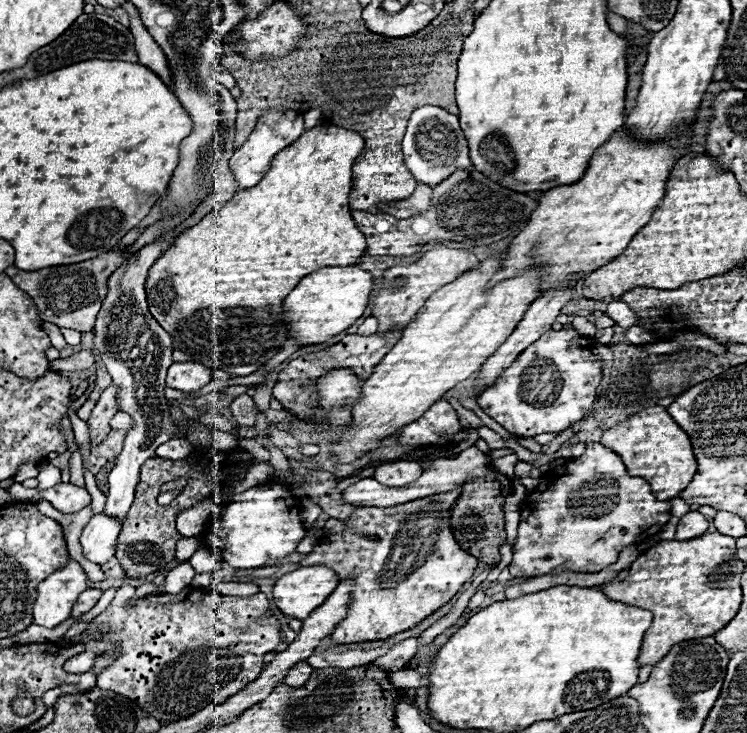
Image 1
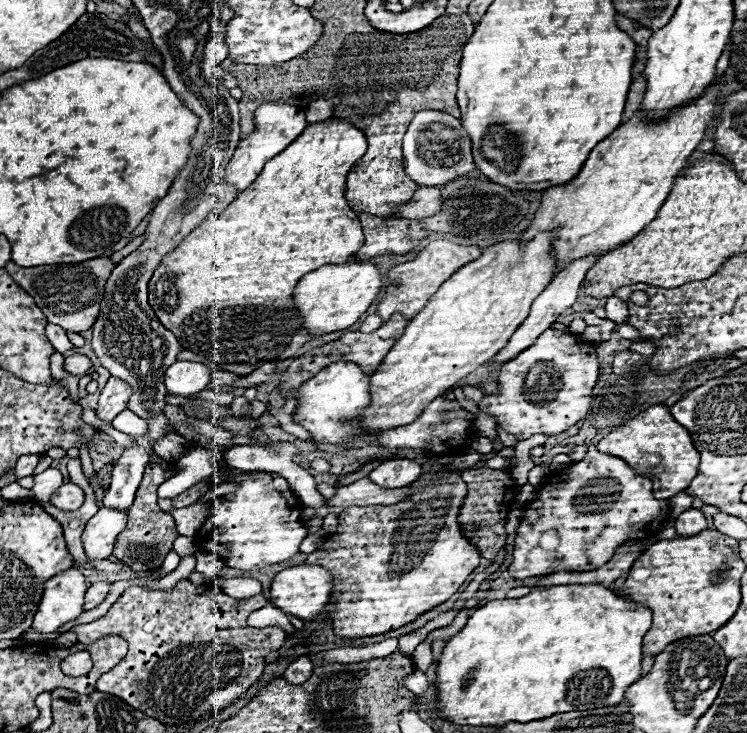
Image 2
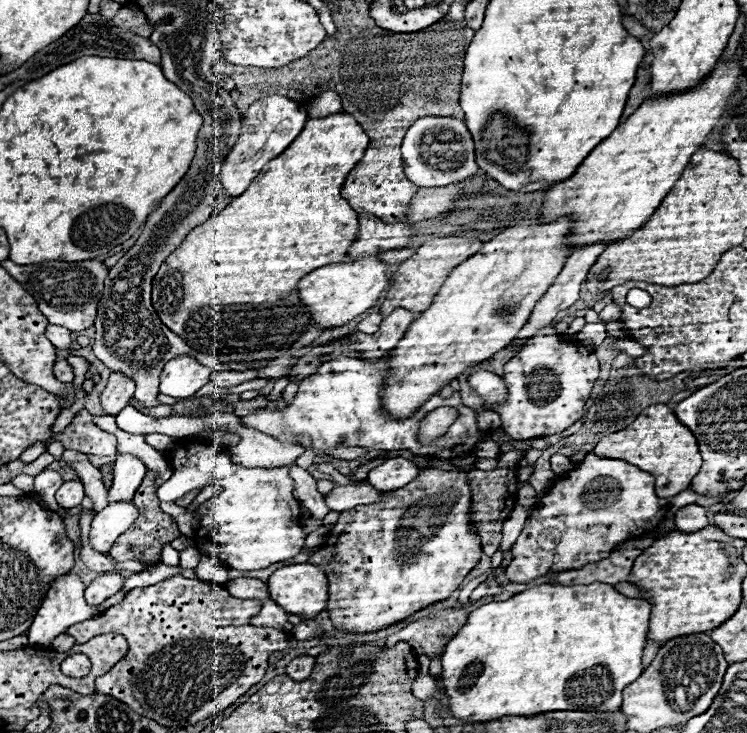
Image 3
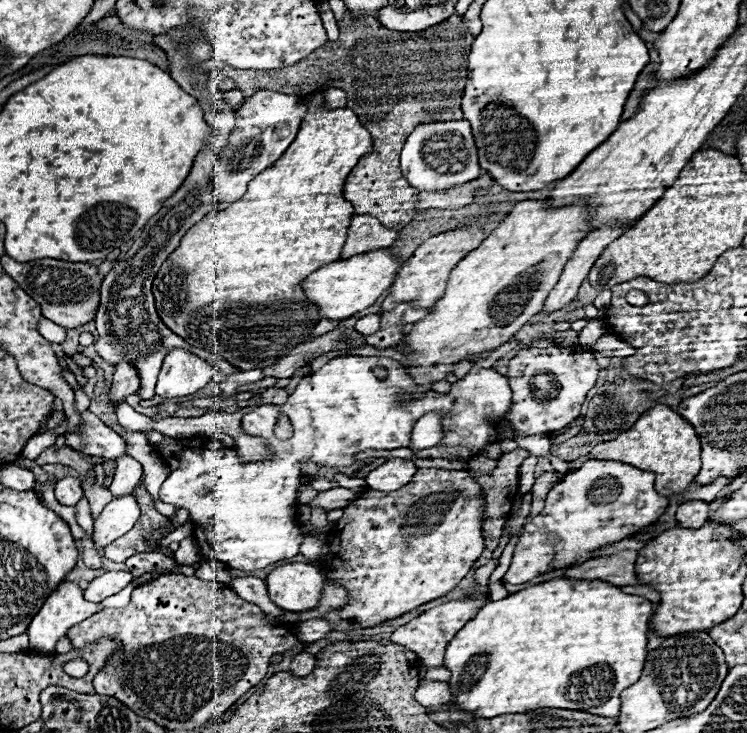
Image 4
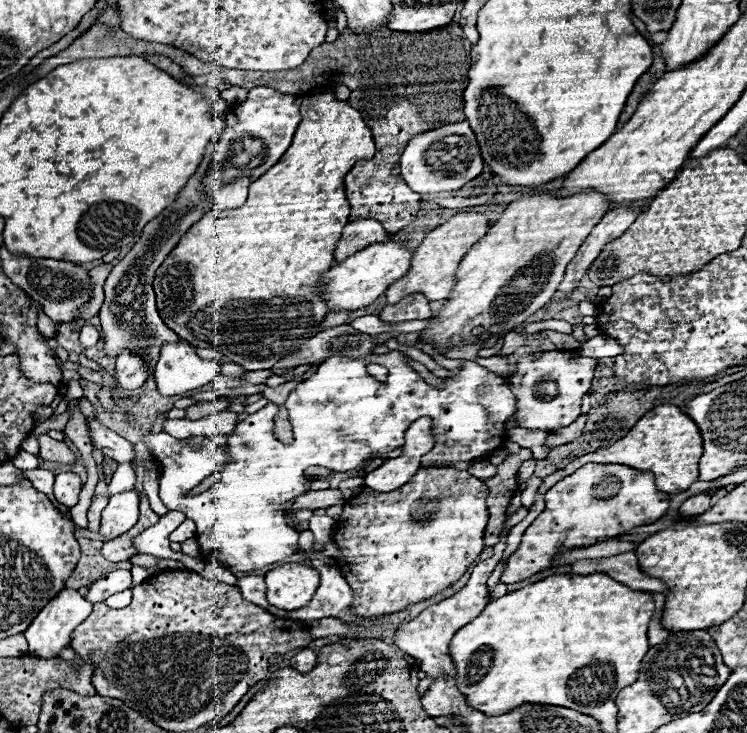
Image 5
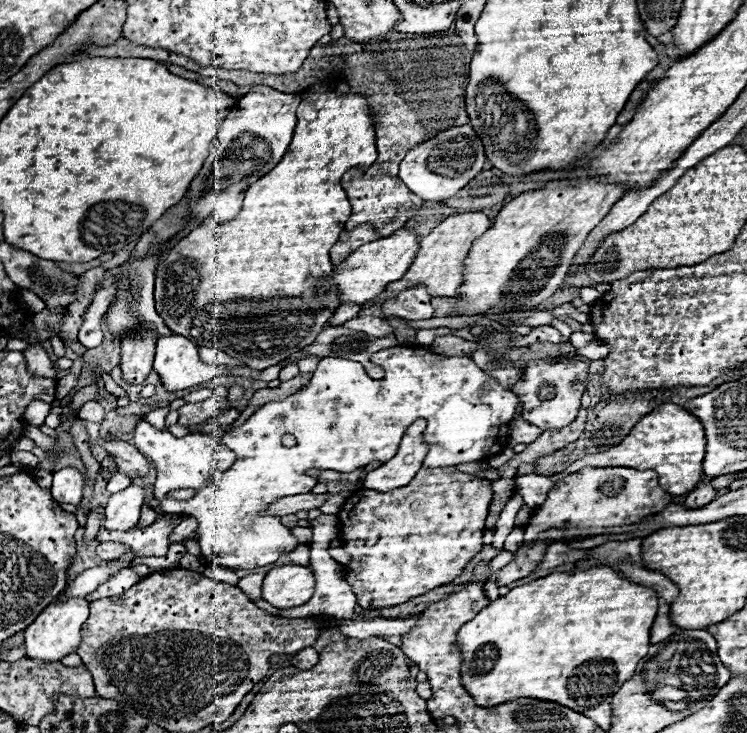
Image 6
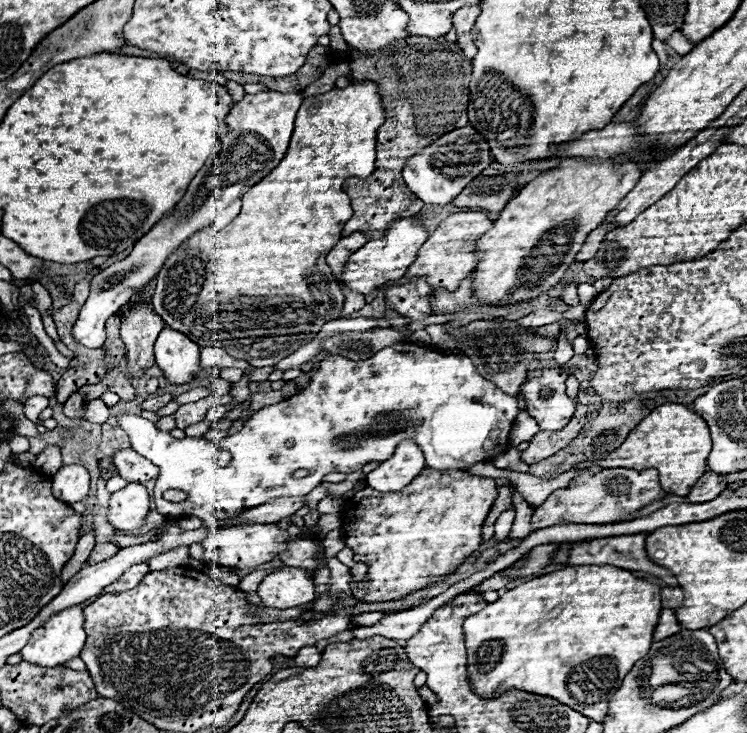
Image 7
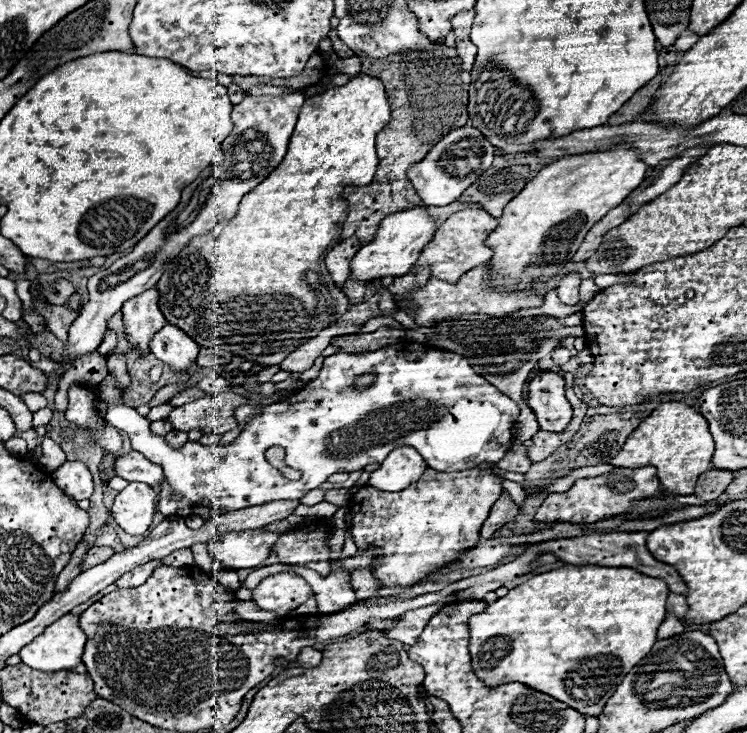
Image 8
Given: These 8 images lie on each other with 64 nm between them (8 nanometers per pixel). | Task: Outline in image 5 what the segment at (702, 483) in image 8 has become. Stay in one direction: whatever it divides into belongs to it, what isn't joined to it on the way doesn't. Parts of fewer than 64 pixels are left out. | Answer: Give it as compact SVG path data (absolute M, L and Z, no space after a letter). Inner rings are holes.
M700 492L700 494L688 498L688 500L680 506L678 512L680 512L682 518L694 518L696 514L702 514L704 510L708 510L708 506L710 506L710 496L708 496L706 492Z

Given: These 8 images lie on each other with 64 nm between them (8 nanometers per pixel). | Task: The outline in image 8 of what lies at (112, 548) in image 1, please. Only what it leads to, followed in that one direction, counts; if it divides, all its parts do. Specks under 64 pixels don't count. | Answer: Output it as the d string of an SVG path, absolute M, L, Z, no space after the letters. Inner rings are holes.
M130 482L114 500L112 516L120 528L132 536L140 536L152 524L158 492L142 482Z

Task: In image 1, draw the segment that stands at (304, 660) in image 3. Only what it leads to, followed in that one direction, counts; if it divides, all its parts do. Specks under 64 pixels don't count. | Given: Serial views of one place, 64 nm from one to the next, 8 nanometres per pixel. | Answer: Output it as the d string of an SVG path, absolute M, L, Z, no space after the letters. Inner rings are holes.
M298 662L296 666L290 668L284 682L288 682L288 686L304 686L304 682L310 678L310 674L312 674L312 666L306 662Z

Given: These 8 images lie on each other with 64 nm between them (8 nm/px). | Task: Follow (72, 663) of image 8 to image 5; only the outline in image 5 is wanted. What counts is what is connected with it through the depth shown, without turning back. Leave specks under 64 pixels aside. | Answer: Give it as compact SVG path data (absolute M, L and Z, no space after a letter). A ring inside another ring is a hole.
M64 588L56 598L52 598L52 602L48 602L48 606L44 606L44 610L40 610L40 614L28 626L28 630L24 630L24 636L30 644L28 654L38 658L58 658L58 654L72 644L72 632L78 628L78 624L84 622L84 618L90 612L92 604L84 600L78 590Z

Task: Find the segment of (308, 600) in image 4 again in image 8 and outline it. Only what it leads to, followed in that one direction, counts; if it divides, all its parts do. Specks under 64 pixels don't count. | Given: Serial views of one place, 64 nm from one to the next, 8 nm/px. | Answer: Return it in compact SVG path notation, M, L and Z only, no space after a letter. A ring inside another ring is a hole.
M282 572L264 578L252 592L252 602L278 616L288 614L313 595L311 586L294 572Z

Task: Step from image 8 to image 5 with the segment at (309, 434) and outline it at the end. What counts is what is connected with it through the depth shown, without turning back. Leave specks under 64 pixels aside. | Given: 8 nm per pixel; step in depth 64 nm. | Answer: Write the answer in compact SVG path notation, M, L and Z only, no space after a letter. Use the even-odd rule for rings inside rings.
M390 350L388 354L374 356L376 364L388 368L388 380L378 382L370 378L366 366L370 364L370 356L354 360L344 356L326 358L318 370L298 384L296 390L290 392L288 400L282 404L288 410L290 424L294 430L294 444L282 446L274 438L274 416L278 412L278 404L266 404L256 414L250 414L246 420L252 422L250 426L236 426L234 432L228 436L228 454L230 462L222 450L212 448L212 440L203 436L193 436L186 439L172 438L166 432L152 434L144 432L140 440L150 450L160 466L160 480L158 480L158 494L168 510L180 510L186 518L196 522L196 540L200 544L203 555L216 558L220 564L232 568L234 572L248 572L258 570L268 564L280 562L292 556L298 550L298 532L286 524L286 520L274 520L274 510L280 510L286 500L292 500L310 490L312 480L304 476L304 470L310 466L322 466L334 472L348 472L358 468L360 464L368 462L374 456L384 456L404 444L404 434L408 426L418 420L420 416L430 416L434 426L436 444L426 454L426 466L442 466L446 462L474 462L480 456L490 456L496 448L506 442L506 420L516 412L516 398L510 392L510 386L504 378L484 370L472 360L464 360L464 366L452 376L444 378L442 388L430 386L420 372L410 366L410 358L398 350ZM222 472L222 478L206 492L196 496L186 496L188 490L196 488L204 482L210 474Z

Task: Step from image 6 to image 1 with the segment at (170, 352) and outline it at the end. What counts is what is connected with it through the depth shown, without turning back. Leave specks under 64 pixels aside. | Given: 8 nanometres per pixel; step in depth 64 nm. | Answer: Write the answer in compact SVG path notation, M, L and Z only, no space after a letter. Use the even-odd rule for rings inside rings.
M174 362L168 368L166 386L180 392L196 392L210 382L210 368L198 362Z

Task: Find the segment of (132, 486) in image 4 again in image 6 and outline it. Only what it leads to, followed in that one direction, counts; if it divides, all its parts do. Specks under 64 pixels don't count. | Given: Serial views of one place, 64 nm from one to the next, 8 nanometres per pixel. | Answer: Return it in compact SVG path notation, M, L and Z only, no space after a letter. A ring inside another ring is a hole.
M116 472L110 480L108 480L108 492L110 494L114 494L114 492L120 492L120 490L124 490L124 488L128 488L132 484L132 480L126 476L126 474L122 474L122 472Z

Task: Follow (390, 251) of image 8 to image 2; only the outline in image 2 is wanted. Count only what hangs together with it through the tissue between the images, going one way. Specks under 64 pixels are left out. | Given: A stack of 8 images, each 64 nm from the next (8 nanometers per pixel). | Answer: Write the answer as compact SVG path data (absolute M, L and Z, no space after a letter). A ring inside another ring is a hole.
M346 262L326 264L300 278L294 290L294 302L302 316L302 328L312 336L330 334L352 326L376 300L382 288L382 272L372 262Z

